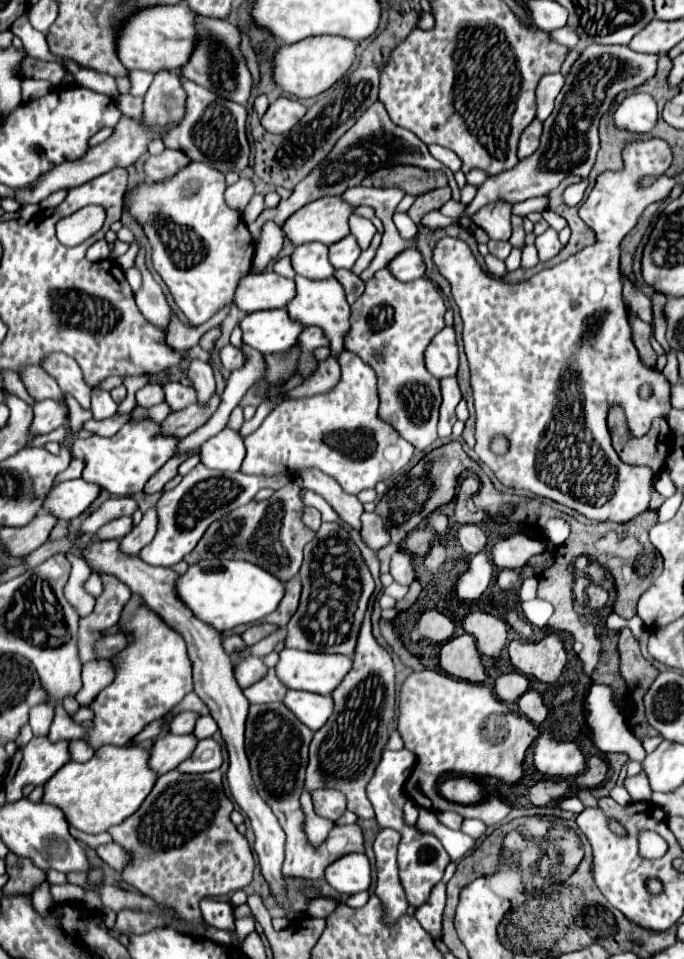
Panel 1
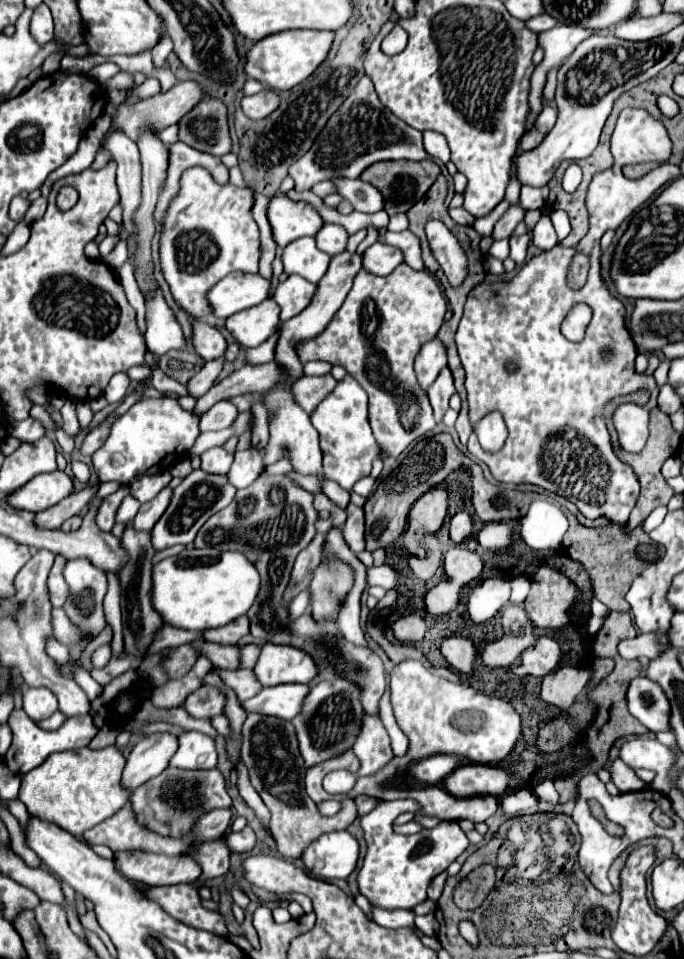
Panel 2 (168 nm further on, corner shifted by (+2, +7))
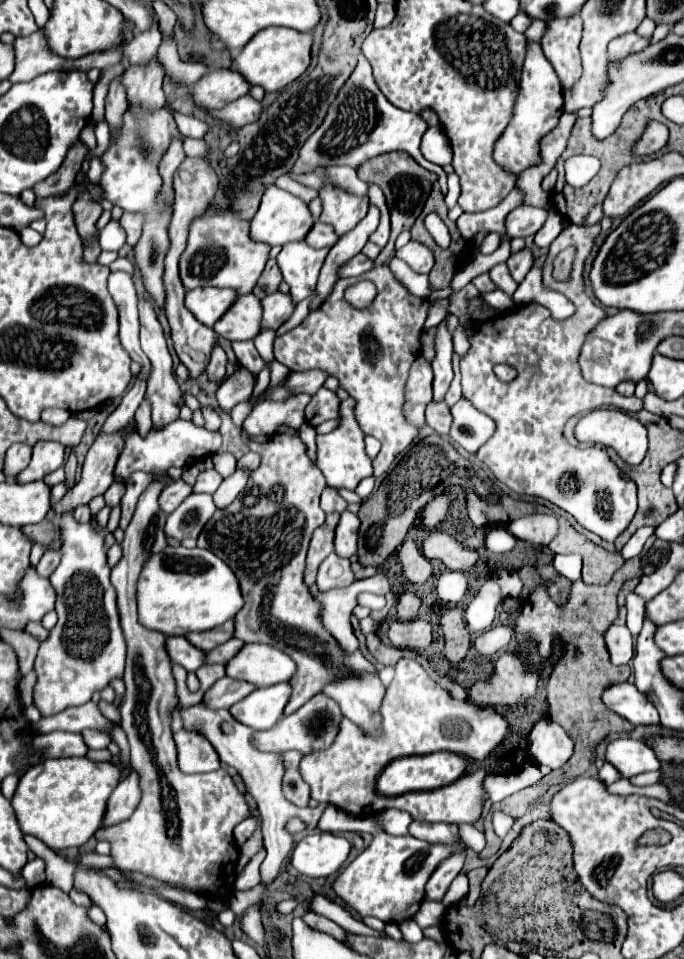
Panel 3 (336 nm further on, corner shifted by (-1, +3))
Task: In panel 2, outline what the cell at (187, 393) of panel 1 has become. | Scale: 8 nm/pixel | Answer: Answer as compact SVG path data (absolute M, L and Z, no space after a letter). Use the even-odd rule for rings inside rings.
M225 357L207 361L207 363L201 367L201 371L195 373L195 377L191 377L191 381L187 383L187 389L191 391L191 395L193 395L193 397L205 395L205 391L209 391L209 389L215 385L215 381L217 381L223 365L225 365Z

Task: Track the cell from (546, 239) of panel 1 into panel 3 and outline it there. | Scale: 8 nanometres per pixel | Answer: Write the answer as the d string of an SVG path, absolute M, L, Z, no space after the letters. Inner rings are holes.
M550 211L550 217L546 219L544 227L536 233L534 243L538 247L550 247L550 243L560 235L562 231L562 215L558 211Z

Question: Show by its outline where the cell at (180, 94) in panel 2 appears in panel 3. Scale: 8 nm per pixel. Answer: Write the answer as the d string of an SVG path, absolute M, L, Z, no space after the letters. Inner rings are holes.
M216 69L208 71L196 85L190 89L190 97L200 109L222 109L230 101L246 95L250 83L236 71Z

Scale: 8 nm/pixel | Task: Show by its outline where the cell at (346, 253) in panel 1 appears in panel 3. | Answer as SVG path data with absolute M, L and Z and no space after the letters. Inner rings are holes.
M316 221L316 225L312 227L312 231L308 233L308 239L306 239L306 243L312 245L312 247L316 247L316 249L334 247L336 241L338 241L336 231L334 231L330 225L320 223L320 221Z

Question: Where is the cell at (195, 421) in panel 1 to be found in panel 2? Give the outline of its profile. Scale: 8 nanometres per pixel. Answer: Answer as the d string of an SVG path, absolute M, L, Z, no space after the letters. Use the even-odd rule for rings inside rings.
M273 361L263 363L263 365L245 365L243 369L231 373L227 379L213 385L203 397L199 397L193 413L201 415L213 403L231 399L241 393L265 395L265 391L269 391L269 387L273 387L273 383L277 383L277 367L273 367Z

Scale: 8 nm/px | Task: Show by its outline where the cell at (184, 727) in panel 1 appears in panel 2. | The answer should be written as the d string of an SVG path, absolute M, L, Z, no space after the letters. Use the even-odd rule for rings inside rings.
M201 685L197 691L193 691L185 705L183 705L193 717L215 717L221 715L225 709L225 695L217 687Z

